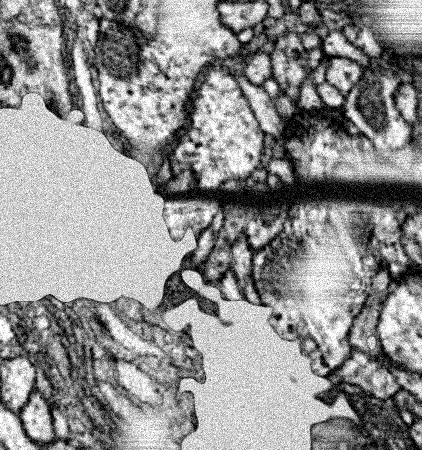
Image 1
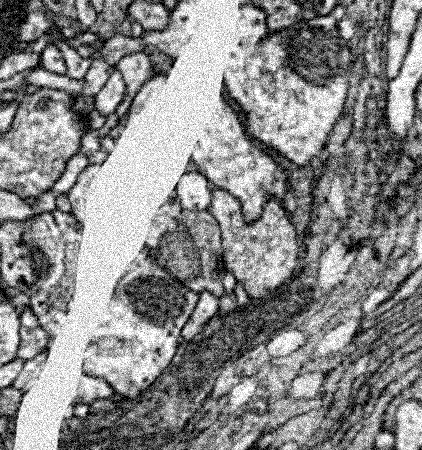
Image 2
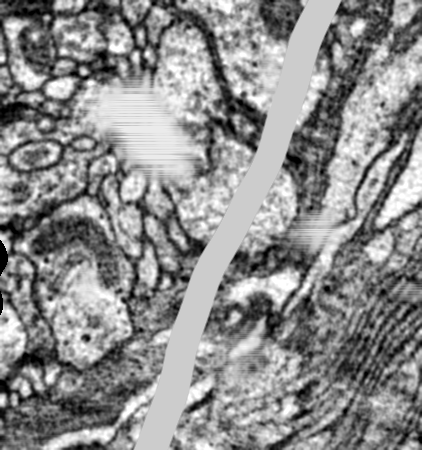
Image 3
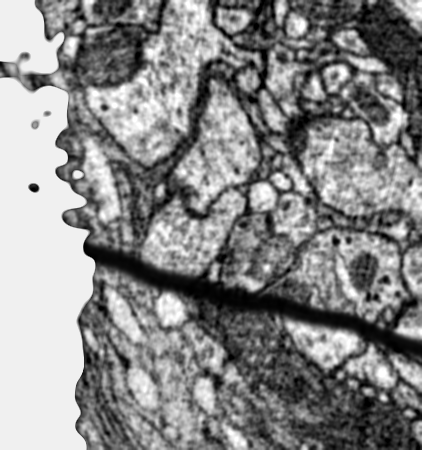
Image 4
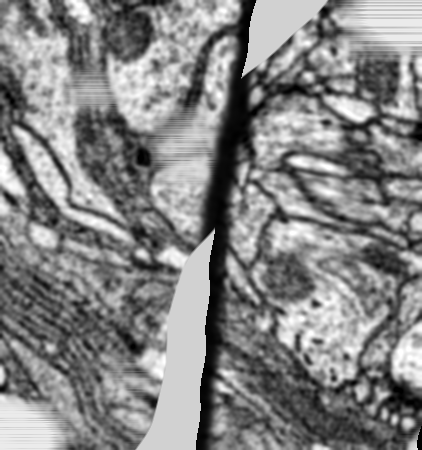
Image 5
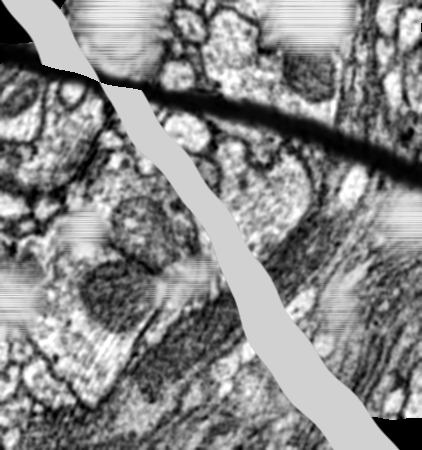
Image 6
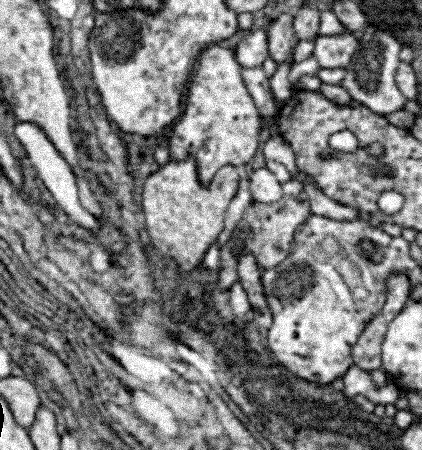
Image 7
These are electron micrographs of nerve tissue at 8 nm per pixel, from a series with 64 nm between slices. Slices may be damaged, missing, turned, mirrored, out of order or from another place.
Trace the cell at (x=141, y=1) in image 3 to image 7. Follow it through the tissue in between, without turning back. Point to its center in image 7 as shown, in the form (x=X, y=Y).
(x=281, y=39)

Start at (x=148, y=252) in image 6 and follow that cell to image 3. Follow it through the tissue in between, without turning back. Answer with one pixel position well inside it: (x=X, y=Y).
(x=128, y=223)

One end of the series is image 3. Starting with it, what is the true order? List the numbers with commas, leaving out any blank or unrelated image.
3, 5, 7, 1, 4, 2, 6

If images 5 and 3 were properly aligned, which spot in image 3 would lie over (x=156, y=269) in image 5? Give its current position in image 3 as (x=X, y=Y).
(x=312, y=286)

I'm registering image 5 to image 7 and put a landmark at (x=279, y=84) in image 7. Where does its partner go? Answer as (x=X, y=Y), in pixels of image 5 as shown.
(x=266, y=88)

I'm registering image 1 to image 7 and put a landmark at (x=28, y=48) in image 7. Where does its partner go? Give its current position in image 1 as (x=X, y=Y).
(x=43, y=43)

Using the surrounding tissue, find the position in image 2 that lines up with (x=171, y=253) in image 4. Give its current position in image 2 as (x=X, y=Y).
(x=266, y=252)

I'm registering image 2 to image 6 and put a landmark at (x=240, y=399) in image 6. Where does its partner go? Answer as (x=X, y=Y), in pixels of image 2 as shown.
(x=268, y=391)

